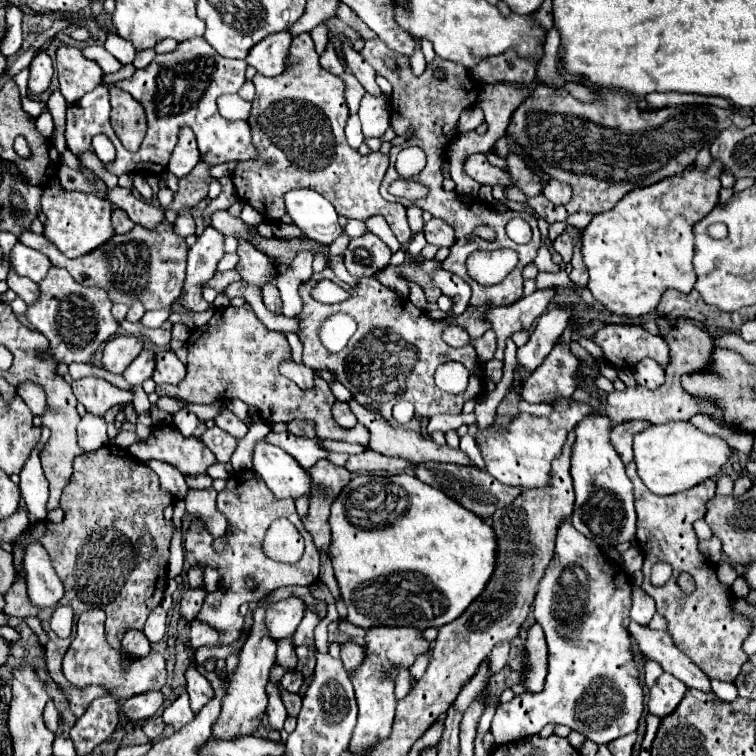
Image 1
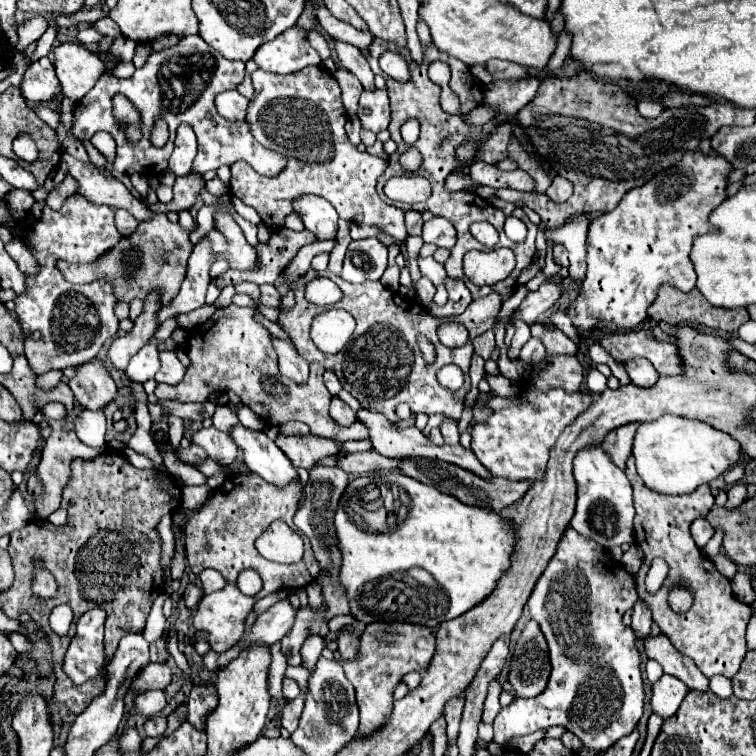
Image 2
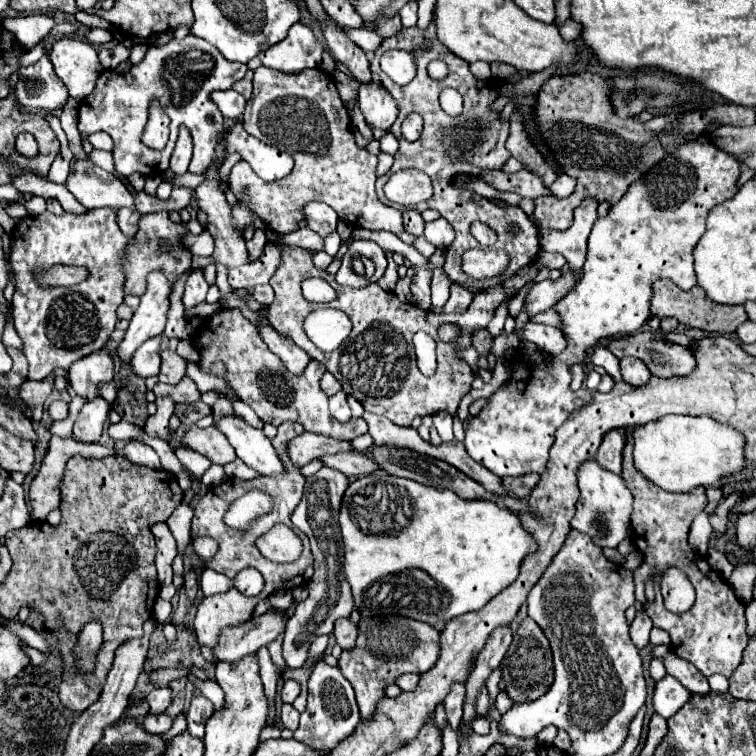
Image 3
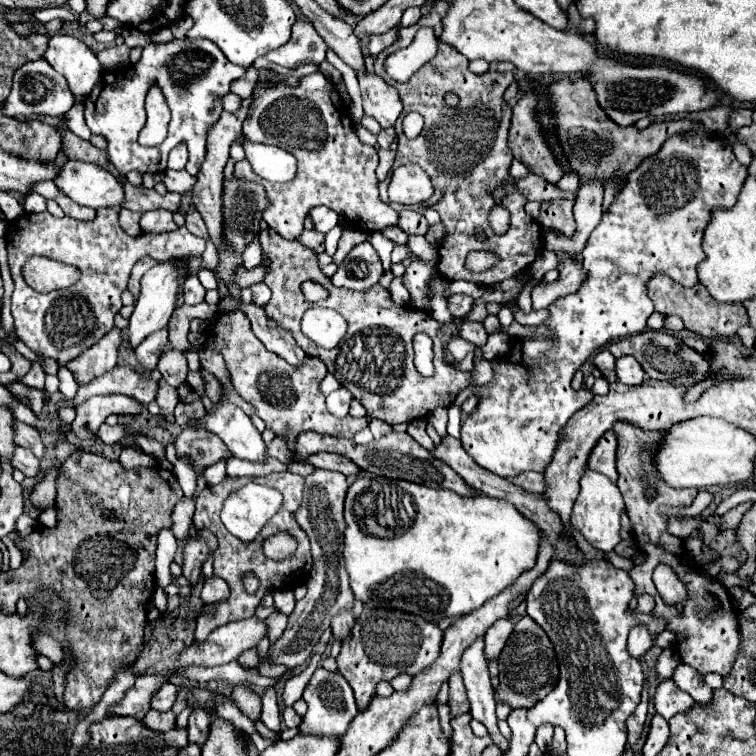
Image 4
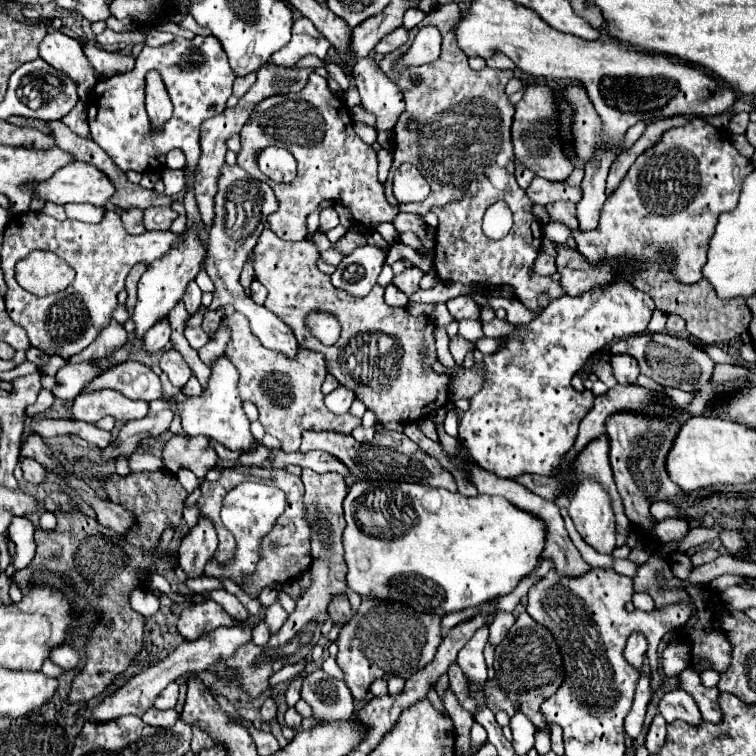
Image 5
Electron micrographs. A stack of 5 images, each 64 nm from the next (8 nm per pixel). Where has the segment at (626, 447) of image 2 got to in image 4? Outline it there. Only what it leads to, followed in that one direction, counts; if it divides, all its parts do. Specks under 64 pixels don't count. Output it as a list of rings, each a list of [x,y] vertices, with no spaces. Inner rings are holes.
[[[606,432],[598,440],[596,448],[592,448],[592,452],[588,456],[586,468],[608,476],[612,482],[618,480],[618,472],[616,472],[616,436],[614,436],[614,432]]]

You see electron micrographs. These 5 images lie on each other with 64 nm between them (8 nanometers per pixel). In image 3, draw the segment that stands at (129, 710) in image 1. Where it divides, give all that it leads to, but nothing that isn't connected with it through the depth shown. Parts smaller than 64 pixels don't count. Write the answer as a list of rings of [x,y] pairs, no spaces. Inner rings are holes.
[[[154,688],[148,694],[148,704],[150,704],[150,712],[152,714],[162,714],[172,702],[172,690],[168,688]]]

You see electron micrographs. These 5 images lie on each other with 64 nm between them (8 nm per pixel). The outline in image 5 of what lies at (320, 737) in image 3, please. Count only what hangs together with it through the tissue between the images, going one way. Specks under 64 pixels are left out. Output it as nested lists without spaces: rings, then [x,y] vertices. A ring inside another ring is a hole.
[[[314,670],[302,680],[300,696],[312,706],[320,722],[340,722],[354,714],[354,698],[342,680],[330,678],[324,670]]]

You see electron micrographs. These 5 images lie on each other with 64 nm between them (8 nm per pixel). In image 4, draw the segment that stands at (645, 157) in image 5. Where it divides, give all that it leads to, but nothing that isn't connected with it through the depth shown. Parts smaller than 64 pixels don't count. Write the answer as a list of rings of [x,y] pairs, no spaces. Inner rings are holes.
[[[702,124],[690,128],[688,132],[692,132],[692,138],[686,138],[686,132],[678,132],[664,142],[664,148],[660,148],[652,160],[640,164],[640,168],[628,176],[628,184],[624,184],[624,188],[616,194],[614,202],[604,212],[600,224],[594,228],[582,250],[582,266],[588,270],[586,282],[576,294],[558,298],[548,306],[548,318],[542,324],[550,328],[552,338],[518,338],[506,356],[492,360],[492,386],[478,394],[480,400],[460,430],[460,442],[464,450],[482,468],[502,478],[510,478],[528,470],[544,472],[552,462],[552,456],[560,444],[560,432],[564,424],[568,424],[572,412],[584,408],[584,404],[590,404],[594,398],[590,390],[572,390],[570,382],[574,372],[598,348],[606,346],[608,342],[640,334],[646,328],[646,320],[654,312],[654,304],[646,294],[646,282],[658,272],[684,286],[698,282],[696,266],[704,260],[704,230],[710,224],[712,212],[716,208],[728,210],[736,204],[740,188],[748,176],[748,168],[736,160],[728,144],[724,144],[716,134],[706,132]],[[640,184],[648,184],[648,198],[656,200],[656,212],[650,204],[646,204]]]

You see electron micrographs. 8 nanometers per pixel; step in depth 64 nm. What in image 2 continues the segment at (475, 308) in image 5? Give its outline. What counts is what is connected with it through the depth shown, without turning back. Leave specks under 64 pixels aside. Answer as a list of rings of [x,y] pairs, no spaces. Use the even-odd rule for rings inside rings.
[[[446,278],[446,290],[448,290],[448,302],[442,308],[438,308],[438,318],[462,314],[468,308],[468,304],[472,302],[470,290],[464,286],[462,280]]]

